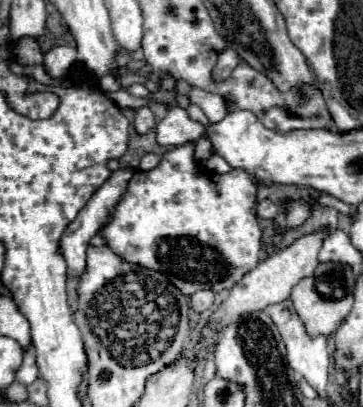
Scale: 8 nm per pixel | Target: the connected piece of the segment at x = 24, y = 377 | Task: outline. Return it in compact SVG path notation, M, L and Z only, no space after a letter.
M24 353L24 363L16 373L16 381L30 385L38 377L38 367L36 367L36 357L34 353Z

